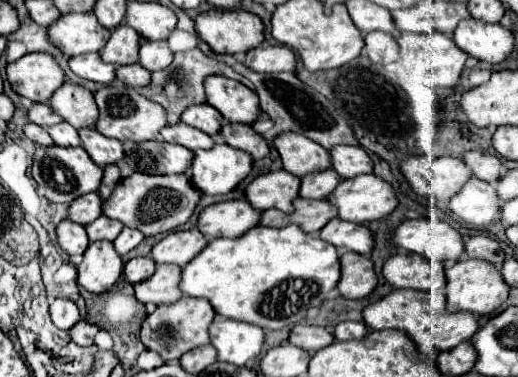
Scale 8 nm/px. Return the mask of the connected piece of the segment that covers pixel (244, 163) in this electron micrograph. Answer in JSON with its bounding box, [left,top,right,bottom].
[186,143,252,195]

